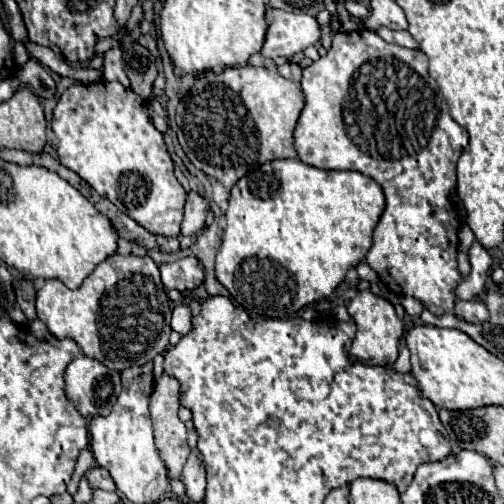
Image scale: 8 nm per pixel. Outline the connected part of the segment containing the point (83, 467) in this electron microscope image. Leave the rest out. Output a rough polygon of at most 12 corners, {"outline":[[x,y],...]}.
{"outline":[[89,449],[77,458],[74,473],[66,491],[74,495],[79,482],[95,462]]}

